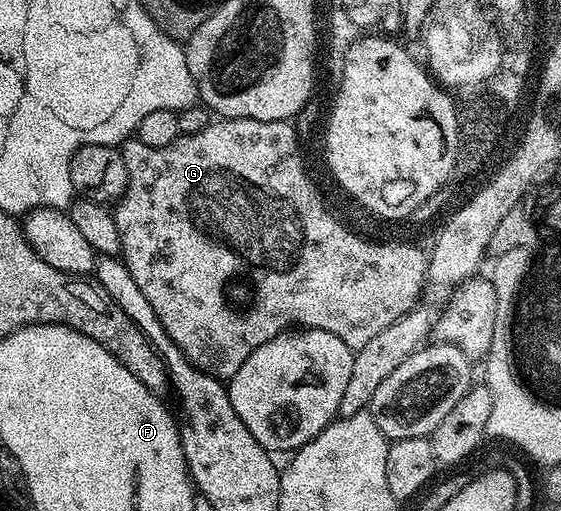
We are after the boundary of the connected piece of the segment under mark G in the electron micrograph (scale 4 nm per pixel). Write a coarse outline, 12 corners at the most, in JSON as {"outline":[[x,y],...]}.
{"outline":[[290,120],[120,148],[120,258],[222,381],[355,353],[417,251],[330,219]]}

